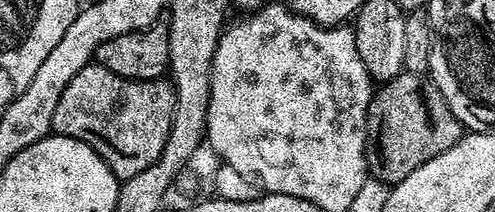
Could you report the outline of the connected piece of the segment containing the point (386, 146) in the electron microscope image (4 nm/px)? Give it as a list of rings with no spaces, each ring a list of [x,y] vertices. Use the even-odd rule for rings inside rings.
[[[402,72],[394,79],[383,82],[374,92],[371,99],[370,107],[367,109],[367,163],[369,172],[371,176],[378,181],[383,182],[387,185],[393,185],[398,182],[401,182],[402,179],[406,179],[406,176],[410,175],[411,171],[417,170],[422,163],[428,162],[430,159],[434,158],[436,155],[441,154],[442,151],[449,150],[450,147],[457,142],[462,135],[462,126],[460,121],[456,116],[453,115],[453,112],[450,111],[449,105],[445,101],[445,97],[437,87],[431,81],[431,78],[428,78],[425,74]]]

